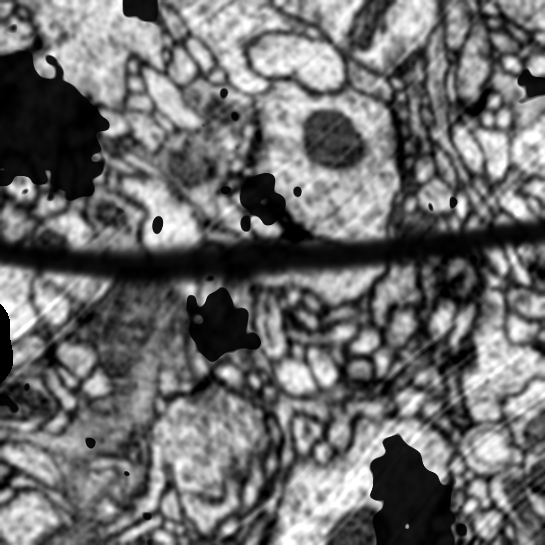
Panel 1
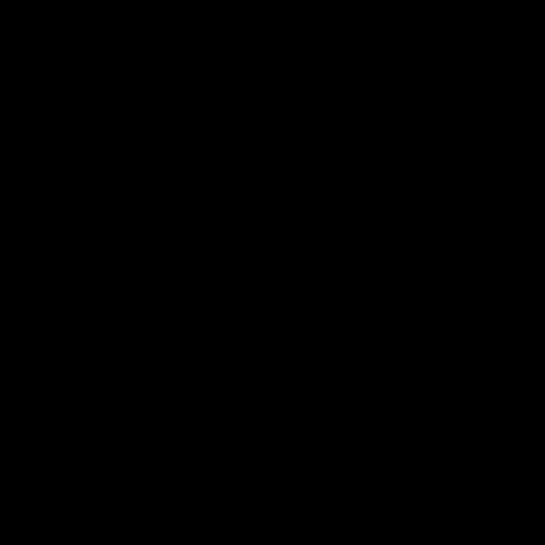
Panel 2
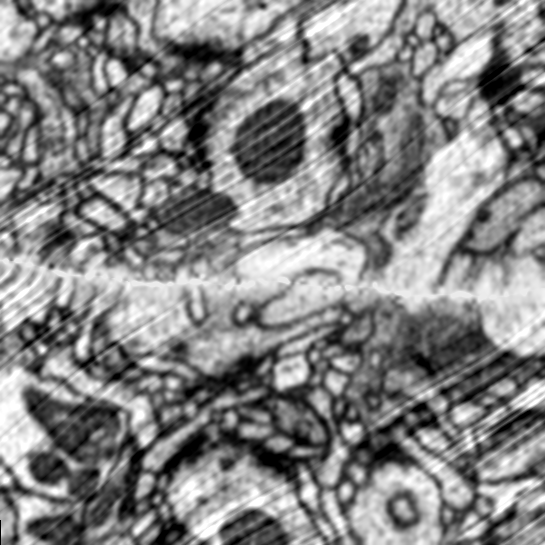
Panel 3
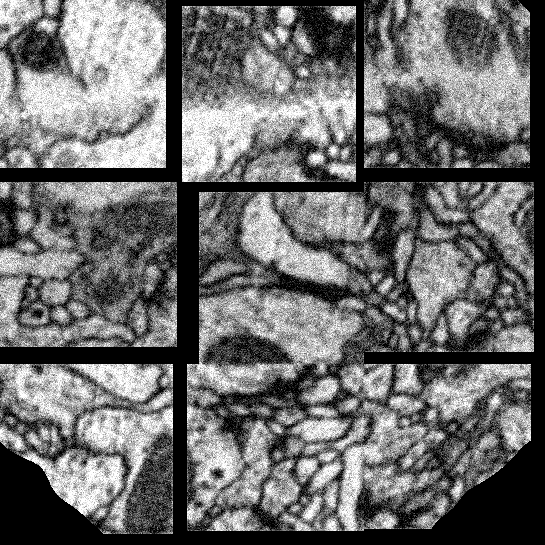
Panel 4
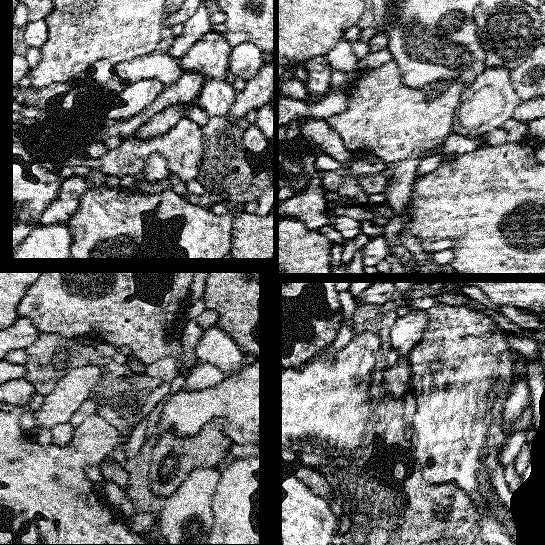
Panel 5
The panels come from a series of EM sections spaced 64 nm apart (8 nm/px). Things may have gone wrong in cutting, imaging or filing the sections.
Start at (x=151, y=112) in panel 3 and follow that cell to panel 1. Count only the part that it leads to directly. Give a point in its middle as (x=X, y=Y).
(x=469, y=150)

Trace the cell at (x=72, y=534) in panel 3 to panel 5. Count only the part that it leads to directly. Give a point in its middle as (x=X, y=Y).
(x=509, y=27)

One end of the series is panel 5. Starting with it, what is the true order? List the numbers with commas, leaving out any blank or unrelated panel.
5, 1, 4, 3

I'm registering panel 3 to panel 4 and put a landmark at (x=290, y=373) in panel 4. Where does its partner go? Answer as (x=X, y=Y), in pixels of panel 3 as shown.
(x=210, y=141)

